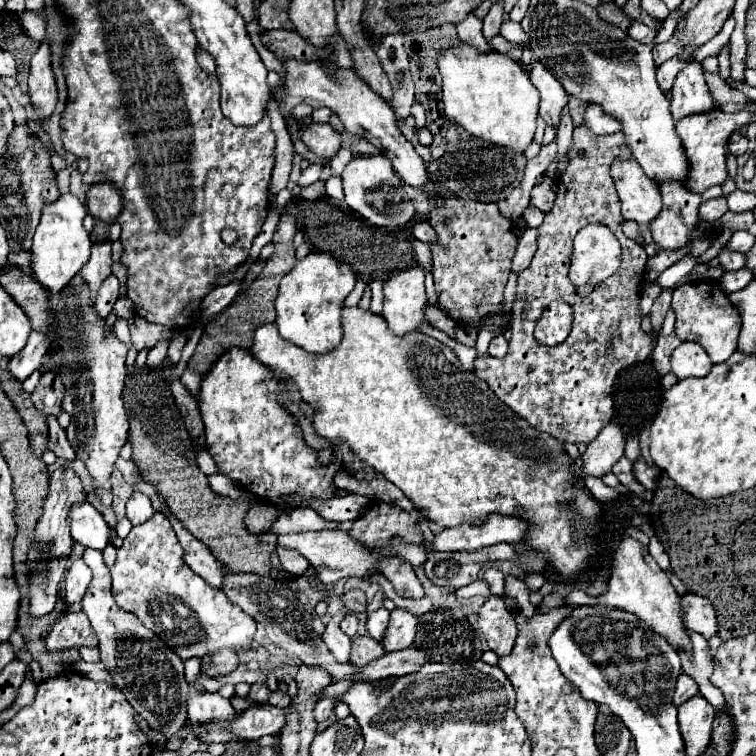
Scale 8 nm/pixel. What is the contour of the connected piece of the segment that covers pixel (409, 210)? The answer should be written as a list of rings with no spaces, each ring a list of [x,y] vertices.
[[[357,155],[357,157],[353,157],[347,163],[347,167],[343,169],[341,181],[343,181],[345,203],[353,211],[363,215],[373,225],[397,229],[397,227],[407,225],[415,217],[413,203],[407,197],[407,193],[403,191],[403,187],[401,187],[403,183],[399,179],[399,175],[393,171],[391,161],[387,157],[383,157],[383,155],[373,155],[373,157]]]

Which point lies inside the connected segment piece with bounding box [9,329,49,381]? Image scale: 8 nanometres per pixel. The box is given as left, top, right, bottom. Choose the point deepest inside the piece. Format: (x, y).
(25, 362)

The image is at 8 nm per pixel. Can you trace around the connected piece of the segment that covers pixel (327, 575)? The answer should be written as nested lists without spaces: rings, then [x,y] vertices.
[[[309,531],[297,535],[279,535],[277,545],[299,551],[315,569],[321,571],[323,583],[335,583],[345,577],[365,577],[367,573],[377,571],[377,553],[361,547],[347,535],[347,531]]]

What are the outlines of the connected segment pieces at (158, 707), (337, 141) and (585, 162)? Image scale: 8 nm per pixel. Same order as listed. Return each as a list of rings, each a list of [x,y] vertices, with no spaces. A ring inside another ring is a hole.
[[[85,549],[83,561],[93,571],[93,579],[81,599],[81,605],[99,639],[101,663],[113,675],[115,685],[121,689],[133,709],[147,721],[147,725],[161,731],[165,737],[173,735],[185,725],[187,719],[187,681],[183,675],[183,661],[159,637],[155,637],[155,633],[151,633],[151,629],[147,629],[135,617],[135,613],[127,613],[115,603],[111,595],[109,567],[103,563],[103,553]]]
[[[315,123],[311,129],[301,131],[303,143],[321,159],[333,159],[341,149],[343,135],[335,131],[329,123]]]
[[[585,125],[575,127],[567,153],[567,169],[557,177],[553,209],[545,213],[545,221],[539,225],[537,253],[517,279],[509,323],[509,327],[513,327],[509,351],[503,359],[488,353],[475,359],[477,377],[483,379],[507,407],[519,413],[531,427],[569,443],[589,443],[599,435],[613,417],[611,391],[619,371],[645,361],[653,349],[651,335],[641,329],[639,309],[647,253],[621,231],[623,215],[611,179],[611,163],[615,159],[631,159],[631,151],[623,143],[617,143],[617,135],[595,135]],[[595,221],[607,225],[617,235],[623,249],[623,263],[615,275],[595,285],[595,289],[581,299],[567,277],[571,245],[575,233]],[[559,299],[567,301],[573,309],[573,329],[561,345],[539,345],[533,337],[533,327],[541,311]]]

